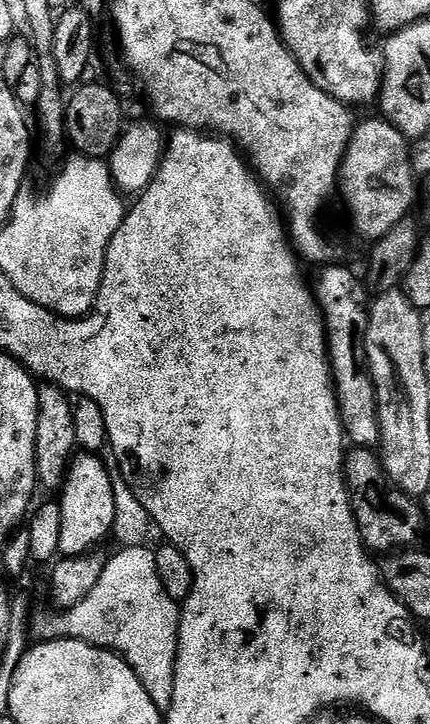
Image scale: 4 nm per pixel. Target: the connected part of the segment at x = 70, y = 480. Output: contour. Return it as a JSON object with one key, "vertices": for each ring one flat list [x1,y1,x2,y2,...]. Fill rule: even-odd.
{"vertices":[[80,454,73,459,68,468,64,487,58,493,58,503,62,514,62,535,58,537,59,555,89,555,104,539,112,536,114,524,115,498,111,486,110,468,100,461,96,454]]}

